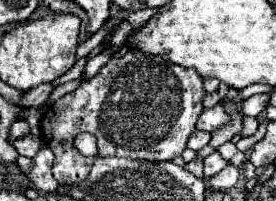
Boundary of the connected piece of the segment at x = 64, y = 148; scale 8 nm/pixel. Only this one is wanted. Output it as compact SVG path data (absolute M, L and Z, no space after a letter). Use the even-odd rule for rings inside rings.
M129 50L125 56L109 60L109 62L107 62L107 64L105 64L105 66L103 66L91 80L85 80L83 84L79 84L79 88L77 88L75 92L69 92L69 94L61 96L55 104L51 104L49 110L45 112L43 120L41 120L41 134L43 134L43 140L47 142L47 146L49 146L49 148L53 150L53 154L55 154L53 176L59 180L59 184L81 184L81 180L85 180L85 176L89 176L89 172L91 172L91 168L93 168L93 162L95 162L97 158L101 158L101 156L121 156L121 158L137 158L137 160L151 160L151 162L173 160L175 156L179 156L179 154L187 148L187 140L189 140L189 136L191 136L193 130L195 130L195 124L197 124L199 114L203 112L203 106L201 106L203 98L205 98L203 80L201 80L201 76L199 76L195 70L181 68L181 66L177 66L177 64L173 64L173 62L165 62L163 58L149 56L149 54L139 52L139 50ZM81 132L95 134L95 138L97 138L97 156L89 156L89 158L85 158L85 156L81 156L81 154L73 148L73 138L75 138L77 134L81 134Z

